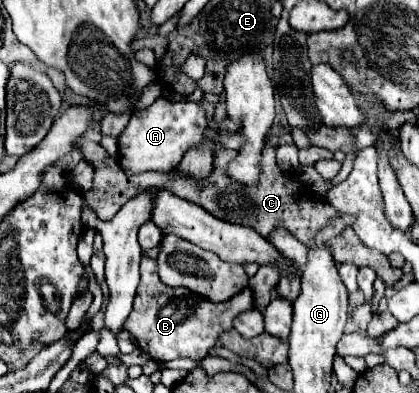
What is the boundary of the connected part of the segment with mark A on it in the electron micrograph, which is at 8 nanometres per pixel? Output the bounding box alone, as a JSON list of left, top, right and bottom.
[118,97,206,175]

